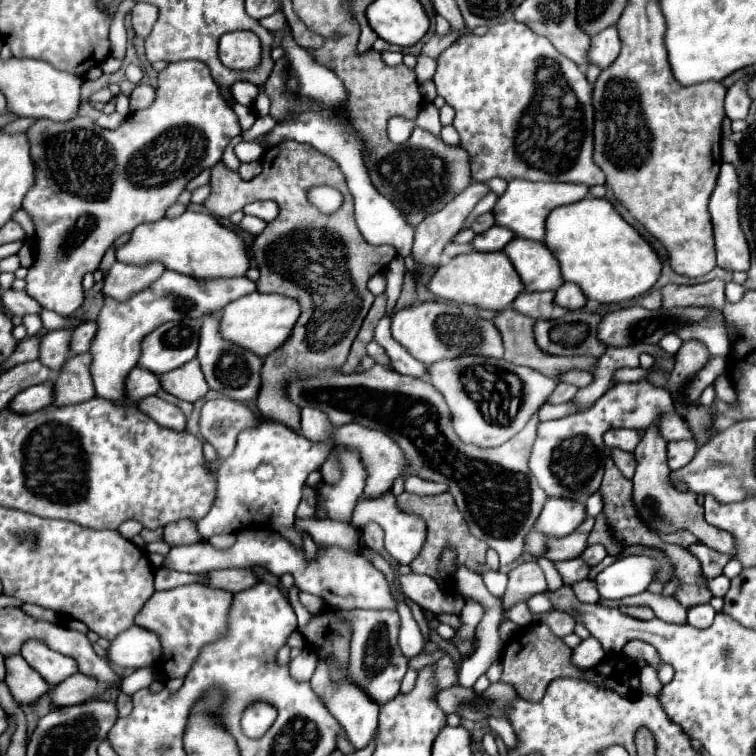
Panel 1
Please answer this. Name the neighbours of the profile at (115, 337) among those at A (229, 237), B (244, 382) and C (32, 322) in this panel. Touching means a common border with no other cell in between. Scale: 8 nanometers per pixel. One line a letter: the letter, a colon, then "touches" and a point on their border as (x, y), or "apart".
A: touches (202, 278)
B: touches (211, 312)
C: apart

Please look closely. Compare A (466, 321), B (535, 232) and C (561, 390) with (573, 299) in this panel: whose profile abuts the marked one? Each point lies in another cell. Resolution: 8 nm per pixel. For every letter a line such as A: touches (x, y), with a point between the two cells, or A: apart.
A: apart
B: apart
C: apart

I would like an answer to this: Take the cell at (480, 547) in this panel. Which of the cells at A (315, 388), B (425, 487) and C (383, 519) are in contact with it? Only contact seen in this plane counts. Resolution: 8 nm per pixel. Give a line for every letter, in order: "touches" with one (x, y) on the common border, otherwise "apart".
A: touches (466, 522)
B: touches (425, 495)
C: touches (417, 516)

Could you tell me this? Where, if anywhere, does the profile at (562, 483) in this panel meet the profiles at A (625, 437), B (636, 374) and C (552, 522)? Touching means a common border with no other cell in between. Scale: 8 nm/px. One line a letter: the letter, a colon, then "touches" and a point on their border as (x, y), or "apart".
A: touches (616, 428)
B: touches (629, 381)
C: touches (567, 497)

